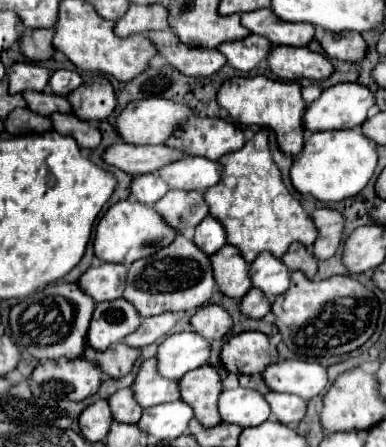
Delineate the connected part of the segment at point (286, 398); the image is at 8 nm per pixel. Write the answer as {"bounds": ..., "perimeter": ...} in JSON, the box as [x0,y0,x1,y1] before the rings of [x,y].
{"bounds":[264,392,308,426],"perimeter":[[[268,392],[264,398],[268,398],[268,404],[272,406],[272,412],[278,422],[286,426],[298,426],[298,422],[306,414],[308,402],[304,402],[296,394],[280,394],[280,392]]]}

